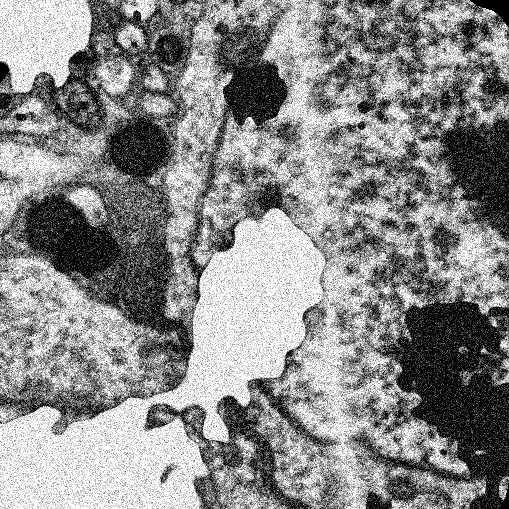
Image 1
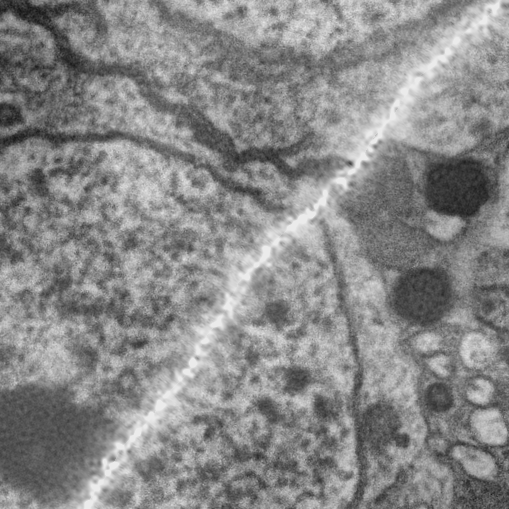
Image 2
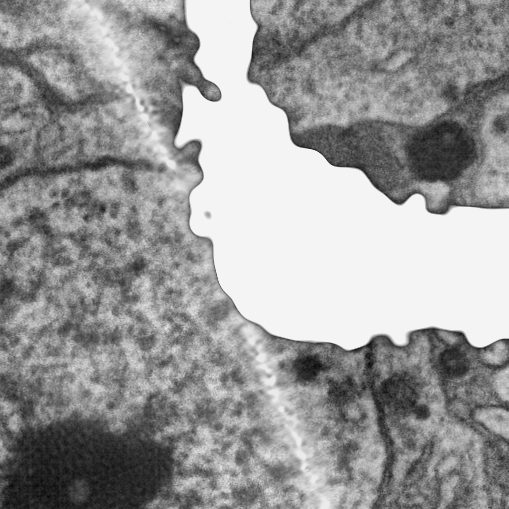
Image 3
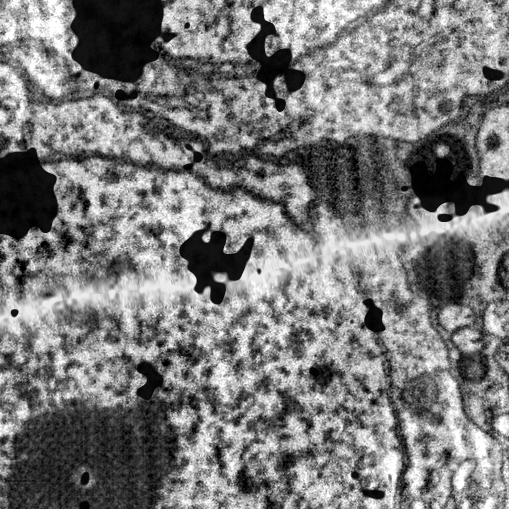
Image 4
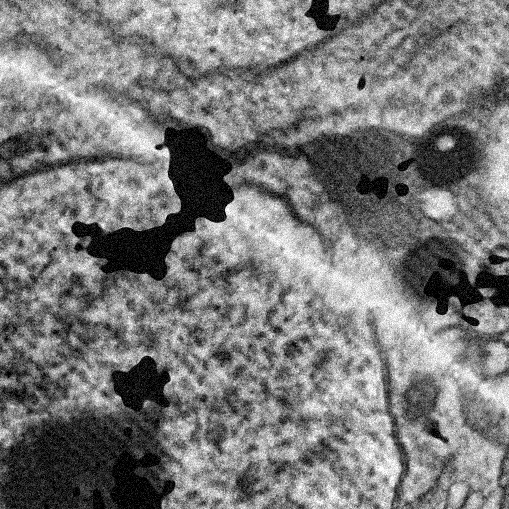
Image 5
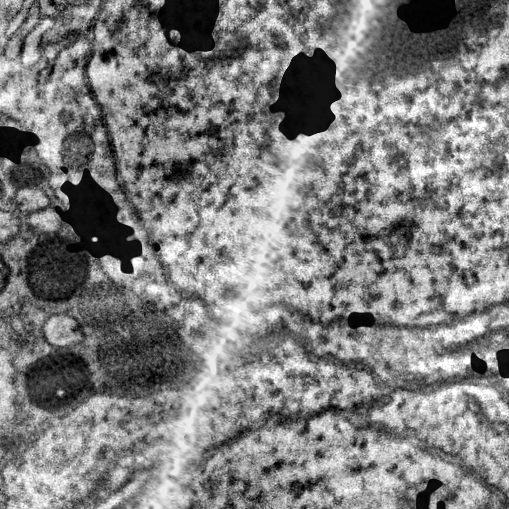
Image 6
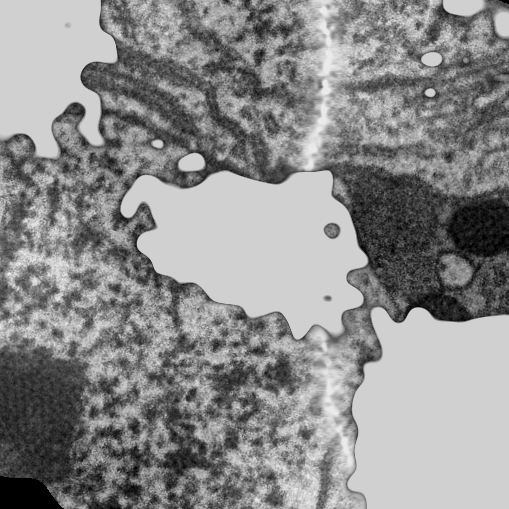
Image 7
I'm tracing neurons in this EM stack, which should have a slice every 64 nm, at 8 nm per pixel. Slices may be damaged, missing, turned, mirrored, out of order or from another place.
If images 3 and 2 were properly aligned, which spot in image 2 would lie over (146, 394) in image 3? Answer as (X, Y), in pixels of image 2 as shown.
(117, 371)

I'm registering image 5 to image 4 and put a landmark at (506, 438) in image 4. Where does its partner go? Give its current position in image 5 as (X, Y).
(504, 445)

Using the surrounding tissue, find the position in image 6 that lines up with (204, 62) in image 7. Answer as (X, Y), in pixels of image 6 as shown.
(394, 404)

